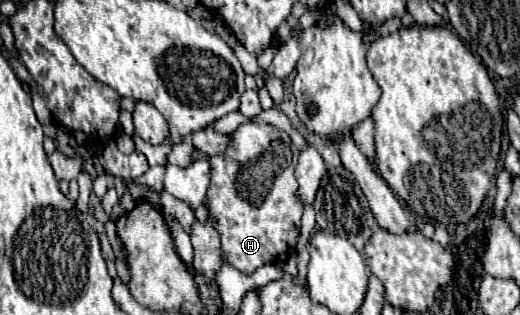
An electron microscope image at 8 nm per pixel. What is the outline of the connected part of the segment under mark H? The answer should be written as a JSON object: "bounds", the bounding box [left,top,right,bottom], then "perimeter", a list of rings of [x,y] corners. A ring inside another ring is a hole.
{"bounds":[207,121,303,275],"perimeter":[[[249,121],[231,133],[227,149],[221,155],[213,155],[209,159],[211,185],[207,189],[207,203],[221,237],[221,253],[229,265],[245,275],[253,275],[255,269],[275,263],[281,255],[291,255],[295,251],[303,215],[303,201],[297,197],[297,181],[293,177],[297,157],[299,149],[291,143],[285,131],[273,125]]]}

